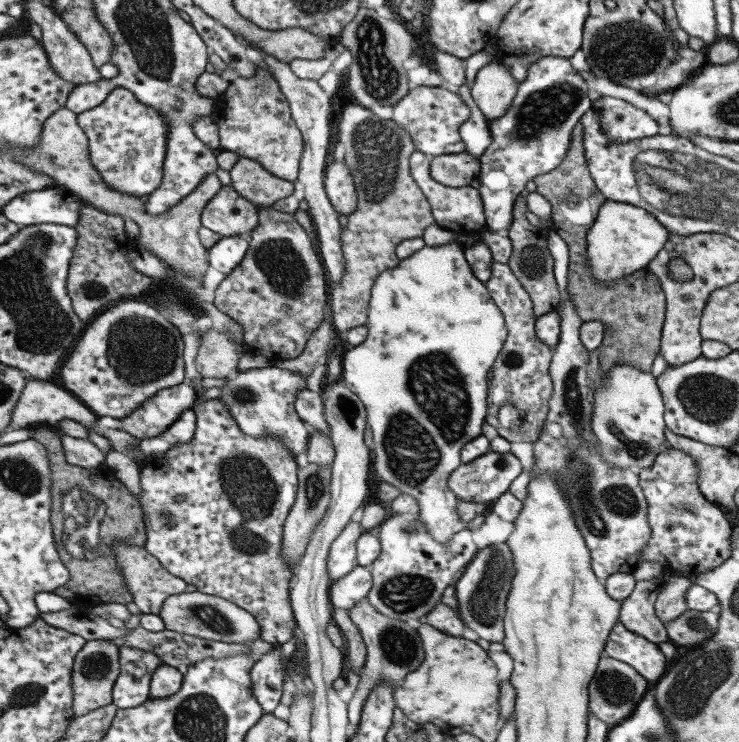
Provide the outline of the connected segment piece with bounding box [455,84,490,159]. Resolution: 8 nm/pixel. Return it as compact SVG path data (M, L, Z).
M464 84L455 89L469 109L467 120L459 125L458 135L465 145L464 151L479 159L484 150L489 146L490 132L488 121L472 101L469 89Z

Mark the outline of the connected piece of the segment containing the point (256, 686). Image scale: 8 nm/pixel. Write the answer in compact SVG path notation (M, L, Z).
M272 650L267 654L264 654L255 664L250 668L250 693L258 702L263 713L271 713L275 706L279 703L279 697L281 696L281 684L283 678L285 678L285 670L282 668L282 652L278 650Z

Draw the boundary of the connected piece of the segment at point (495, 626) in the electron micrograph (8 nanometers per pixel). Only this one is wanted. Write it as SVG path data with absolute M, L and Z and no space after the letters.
M507 543L489 544L472 556L457 582L453 584L457 600L457 615L467 628L487 642L501 642L504 632L504 604L514 575L512 554Z

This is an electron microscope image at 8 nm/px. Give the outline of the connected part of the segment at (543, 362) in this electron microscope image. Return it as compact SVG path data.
M491 260L491 275L489 280L484 284L486 286L489 297L493 300L497 309L501 312L506 326L506 339L503 341L501 350L495 357L491 374L491 381L487 387L486 403L493 406L486 406L485 422L489 426L495 428L499 436L505 436L505 430L499 426L497 420L497 410L505 404L513 404L513 402L527 402L529 404L529 412L533 412L537 416L537 424L533 436L527 432L517 432L521 438L525 436L527 439L521 442L533 442L539 433L542 432L543 421L546 419L548 411L548 400L552 393L552 384L548 374L548 367L552 357L552 347L544 345L534 333L534 324L536 317L532 311L531 300L527 296L527 291L520 285L513 276L513 272L506 264L497 263Z

